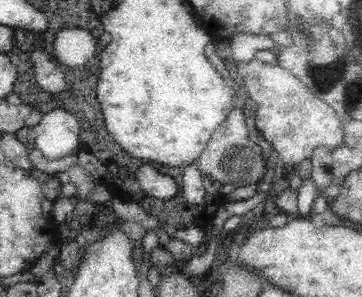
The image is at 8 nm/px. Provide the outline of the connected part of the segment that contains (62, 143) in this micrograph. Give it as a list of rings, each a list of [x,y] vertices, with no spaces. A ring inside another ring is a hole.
[[[60,108],[50,110],[37,126],[30,129],[35,148],[50,160],[82,150],[79,130],[78,120]]]

